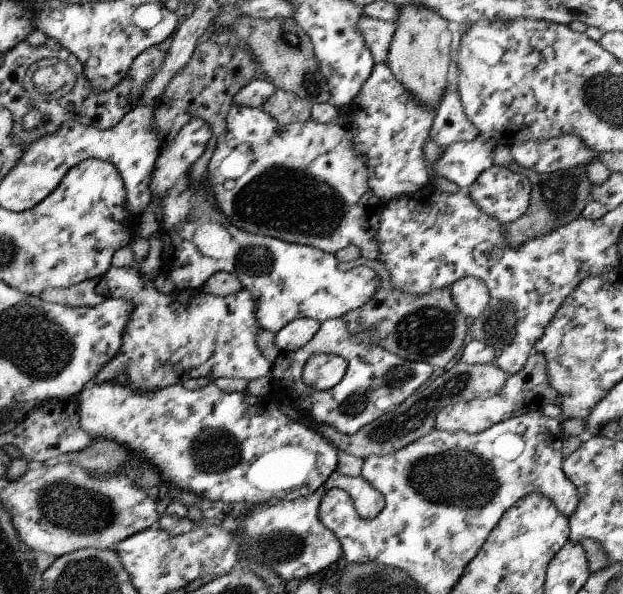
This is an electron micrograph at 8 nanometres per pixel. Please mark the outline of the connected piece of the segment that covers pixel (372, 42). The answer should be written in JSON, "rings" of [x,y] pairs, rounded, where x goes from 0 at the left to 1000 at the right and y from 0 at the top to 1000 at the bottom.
{"rings":[[[579,27],[573,37],[573,49],[594,82],[602,106],[621,99],[624,74],[628,72],[636,39],[620,37],[589,27]]]}

